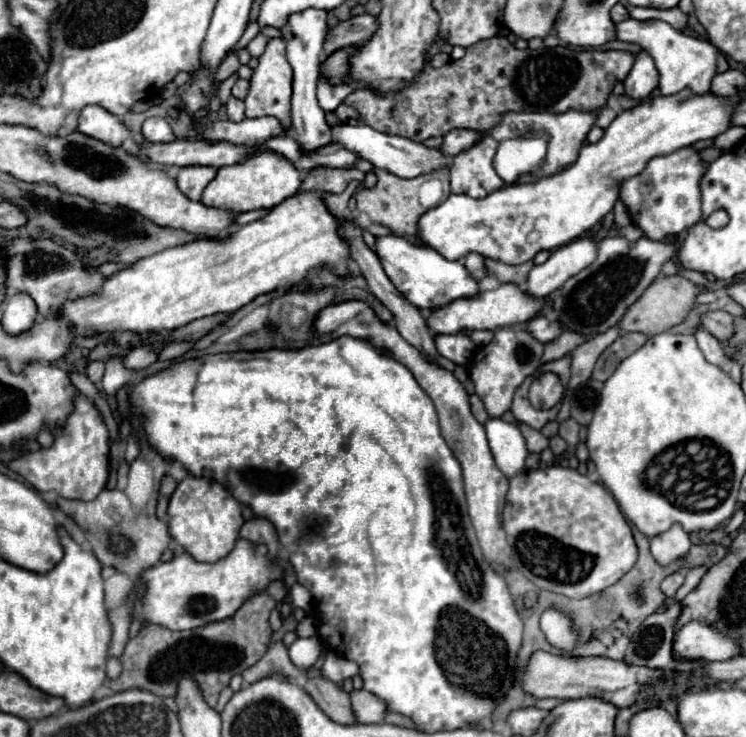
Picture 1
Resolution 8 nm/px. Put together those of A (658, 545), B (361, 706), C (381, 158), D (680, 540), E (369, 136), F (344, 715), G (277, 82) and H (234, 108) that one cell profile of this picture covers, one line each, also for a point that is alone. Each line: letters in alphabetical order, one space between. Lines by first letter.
A D
B
C E
F
G
H

